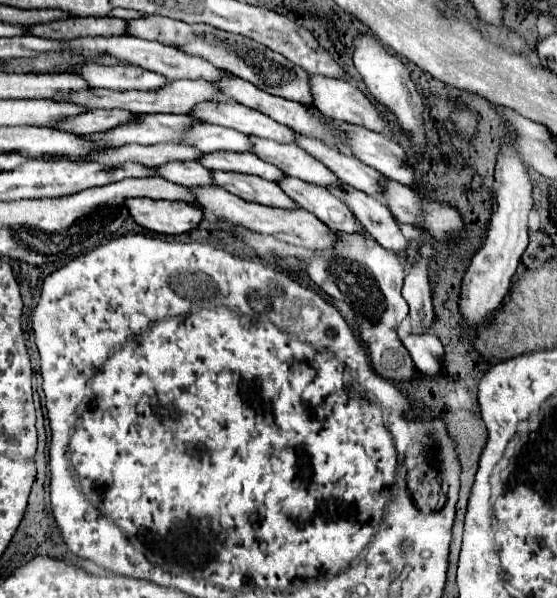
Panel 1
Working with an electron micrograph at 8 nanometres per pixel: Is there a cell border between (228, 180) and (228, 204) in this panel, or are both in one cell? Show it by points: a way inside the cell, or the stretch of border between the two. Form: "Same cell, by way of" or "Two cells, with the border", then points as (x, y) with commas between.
Two cells, with the border (216, 185), (221, 186), (227, 192), (243, 200), (255, 204), (290, 211), (298, 211), (300, 207)

